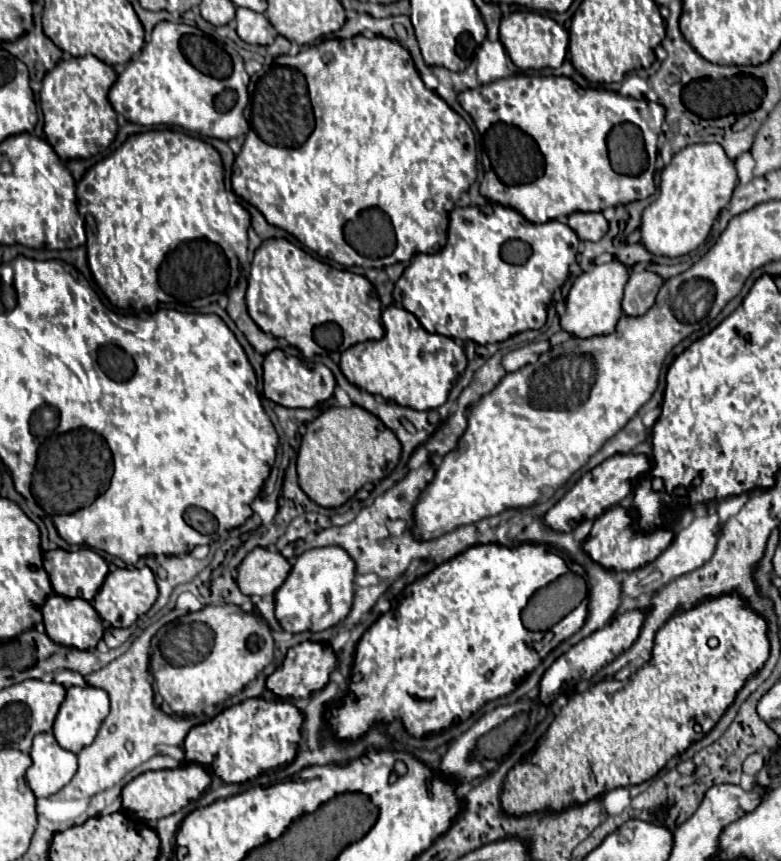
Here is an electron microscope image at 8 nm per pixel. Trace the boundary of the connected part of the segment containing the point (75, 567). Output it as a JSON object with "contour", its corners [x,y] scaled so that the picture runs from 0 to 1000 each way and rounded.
{"contour":[[[78,636],[63,639],[55,646],[55,660],[76,692],[106,695],[111,699],[119,699],[119,692],[140,664],[137,653],[114,636],[104,636],[99,641]]]}

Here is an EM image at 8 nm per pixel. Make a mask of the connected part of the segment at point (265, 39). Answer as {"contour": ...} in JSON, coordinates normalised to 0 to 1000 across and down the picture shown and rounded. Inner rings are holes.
{"contour":[[[303,9],[303,39],[319,51],[350,51],[355,37],[339,16],[324,14],[319,9]]]}

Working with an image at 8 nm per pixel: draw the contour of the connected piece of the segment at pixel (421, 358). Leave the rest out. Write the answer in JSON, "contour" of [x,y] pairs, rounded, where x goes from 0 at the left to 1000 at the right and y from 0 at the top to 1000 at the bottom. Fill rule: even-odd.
{"contour":[[[496,355],[488,365],[493,390],[483,397],[462,397],[437,411],[442,439],[472,458],[485,458],[511,472],[552,476],[565,472],[585,439],[598,425],[598,413],[580,393],[549,388],[536,372],[511,355]]]}

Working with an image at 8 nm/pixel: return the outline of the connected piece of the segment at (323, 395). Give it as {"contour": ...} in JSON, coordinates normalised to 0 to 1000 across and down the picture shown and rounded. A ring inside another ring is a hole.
{"contour":[[[350,407],[339,413],[337,420],[337,458],[352,469],[367,474],[401,474],[403,469],[426,460],[429,439],[416,423],[398,423],[385,416],[370,413],[362,407]]]}

